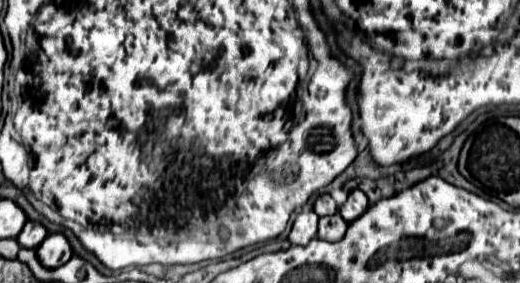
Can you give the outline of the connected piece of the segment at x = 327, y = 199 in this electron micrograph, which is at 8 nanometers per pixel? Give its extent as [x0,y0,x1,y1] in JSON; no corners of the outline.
[314,193,338,217]

